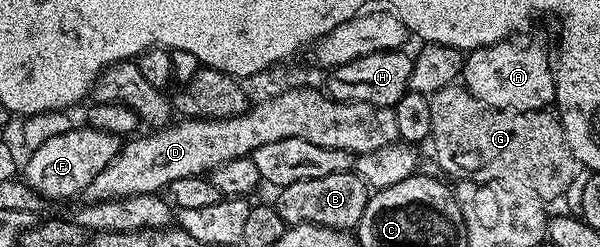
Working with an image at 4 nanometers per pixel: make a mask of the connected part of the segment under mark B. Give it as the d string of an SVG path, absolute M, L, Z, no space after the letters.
M354 170L331 173L326 177L298 179L291 185L280 188L276 195L273 206L288 226L311 223L346 231L354 230L358 226L370 199L366 183Z

